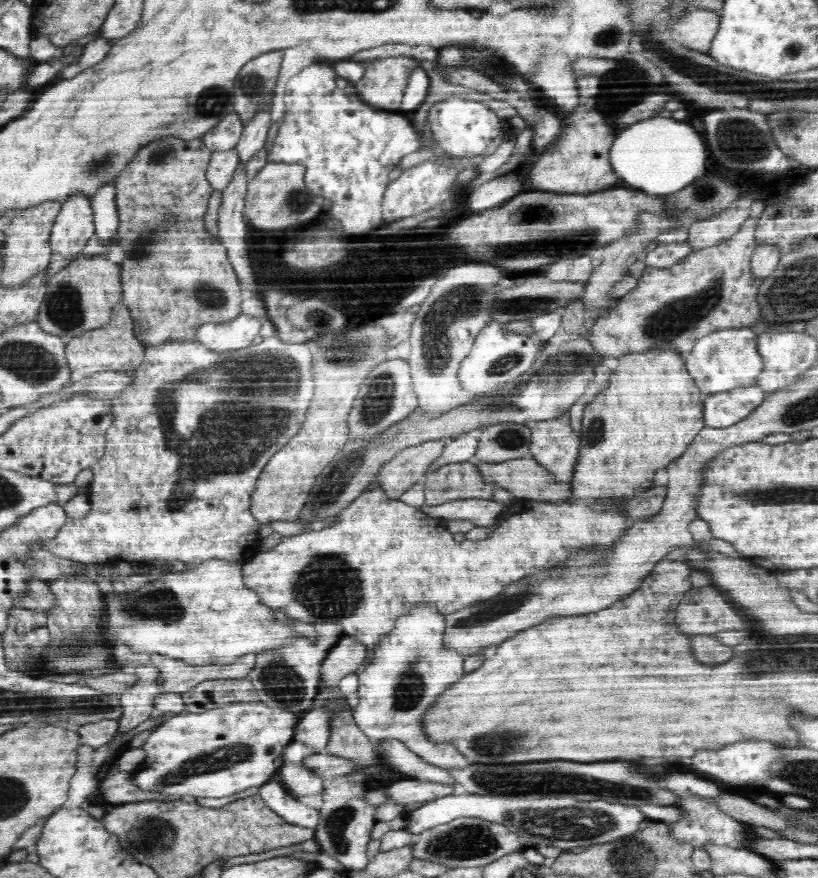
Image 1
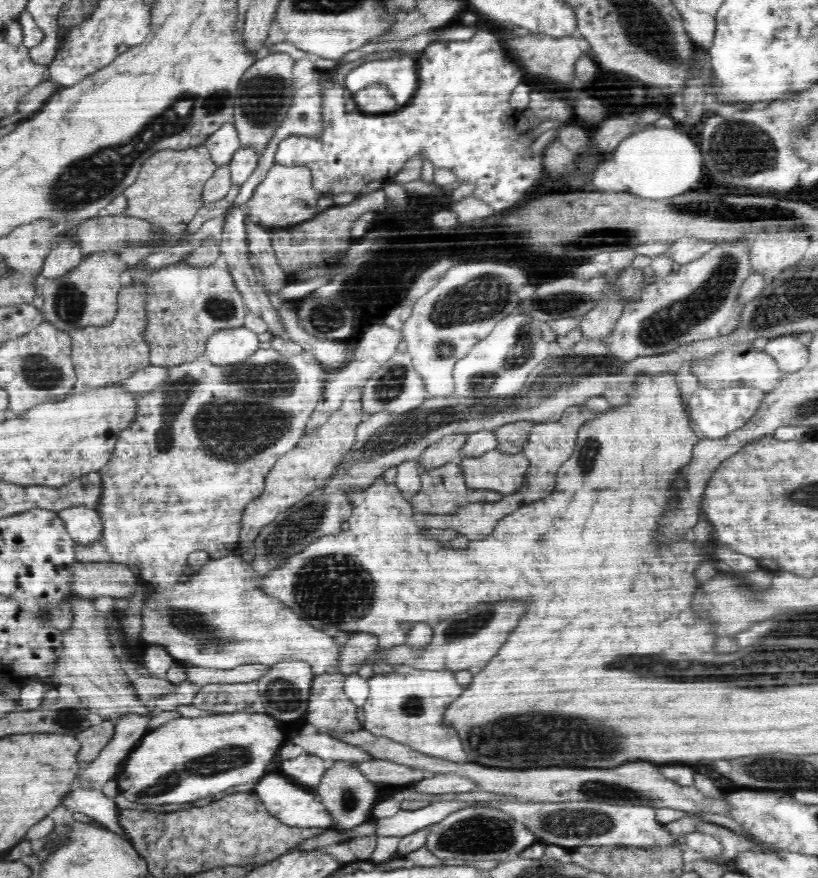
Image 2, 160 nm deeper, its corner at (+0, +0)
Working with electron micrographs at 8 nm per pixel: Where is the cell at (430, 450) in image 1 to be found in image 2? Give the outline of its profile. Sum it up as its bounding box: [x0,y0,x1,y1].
[417,434,468,470]

